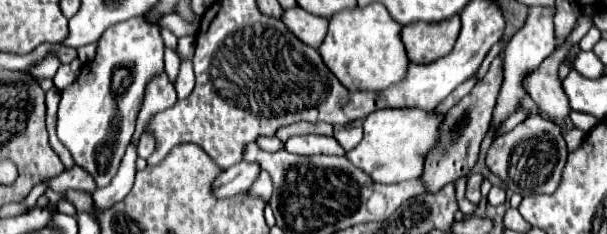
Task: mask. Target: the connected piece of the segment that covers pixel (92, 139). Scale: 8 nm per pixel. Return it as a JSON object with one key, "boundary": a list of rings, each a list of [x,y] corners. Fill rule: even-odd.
{"boundary":[[[145,16],[129,18],[121,24],[115,24],[103,32],[97,42],[97,54],[91,62],[81,66],[79,78],[61,92],[59,116],[57,116],[57,136],[71,152],[77,166],[87,170],[99,188],[109,184],[109,180],[117,174],[121,156],[125,154],[127,144],[135,132],[137,114],[141,110],[147,84],[163,74],[165,44],[161,38],[161,28],[157,24],[149,24]],[[123,66],[129,70],[129,86],[115,88],[113,86],[113,70]],[[119,128],[117,142],[111,150],[107,150],[107,142],[111,138],[111,130]]]}

